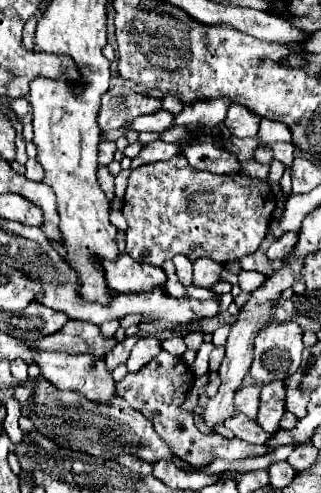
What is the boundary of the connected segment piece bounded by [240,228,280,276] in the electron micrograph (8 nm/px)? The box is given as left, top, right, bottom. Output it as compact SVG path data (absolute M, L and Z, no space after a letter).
M269 228L268 232L263 239L258 251L252 255L245 256L240 260L240 266L245 271L257 271L262 274L274 274L280 268L280 262L272 262L266 258L266 250L268 249L268 241L275 241L275 236Z

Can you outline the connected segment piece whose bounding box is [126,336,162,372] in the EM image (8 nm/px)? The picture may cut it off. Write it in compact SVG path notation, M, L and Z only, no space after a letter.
M148 336L148 338L142 338L136 342L136 346L132 348L130 352L130 358L126 360L126 366L130 372L136 372L140 370L144 364L148 364L154 356L158 356L160 352L160 340L154 338L154 336Z

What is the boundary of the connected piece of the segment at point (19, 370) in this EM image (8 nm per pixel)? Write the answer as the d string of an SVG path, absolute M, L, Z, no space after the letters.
M16 359L10 363L11 374L19 381L26 381L28 378L28 365L22 359Z

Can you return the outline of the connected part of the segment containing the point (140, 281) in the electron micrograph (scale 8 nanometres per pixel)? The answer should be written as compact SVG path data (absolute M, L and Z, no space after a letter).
M128 252L118 254L116 260L102 260L104 278L114 292L140 292L152 286L164 286L166 272L158 266L140 266Z

